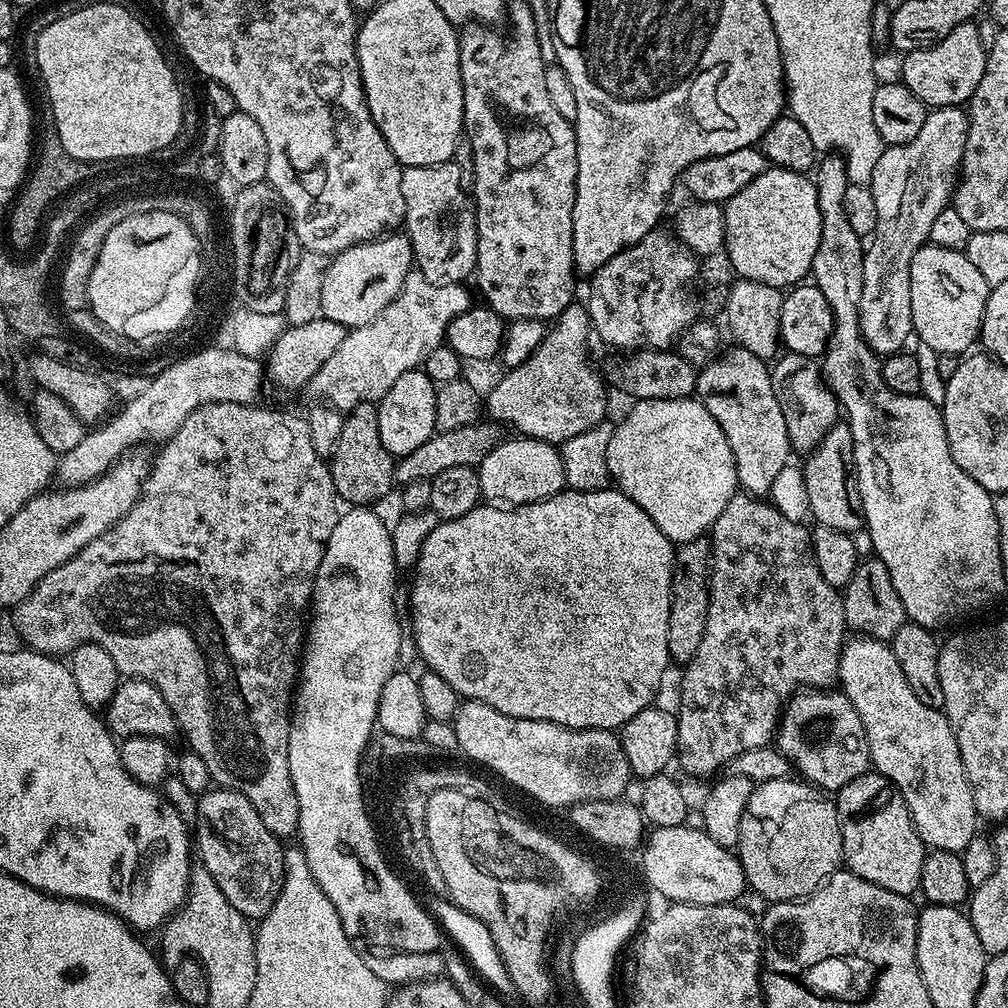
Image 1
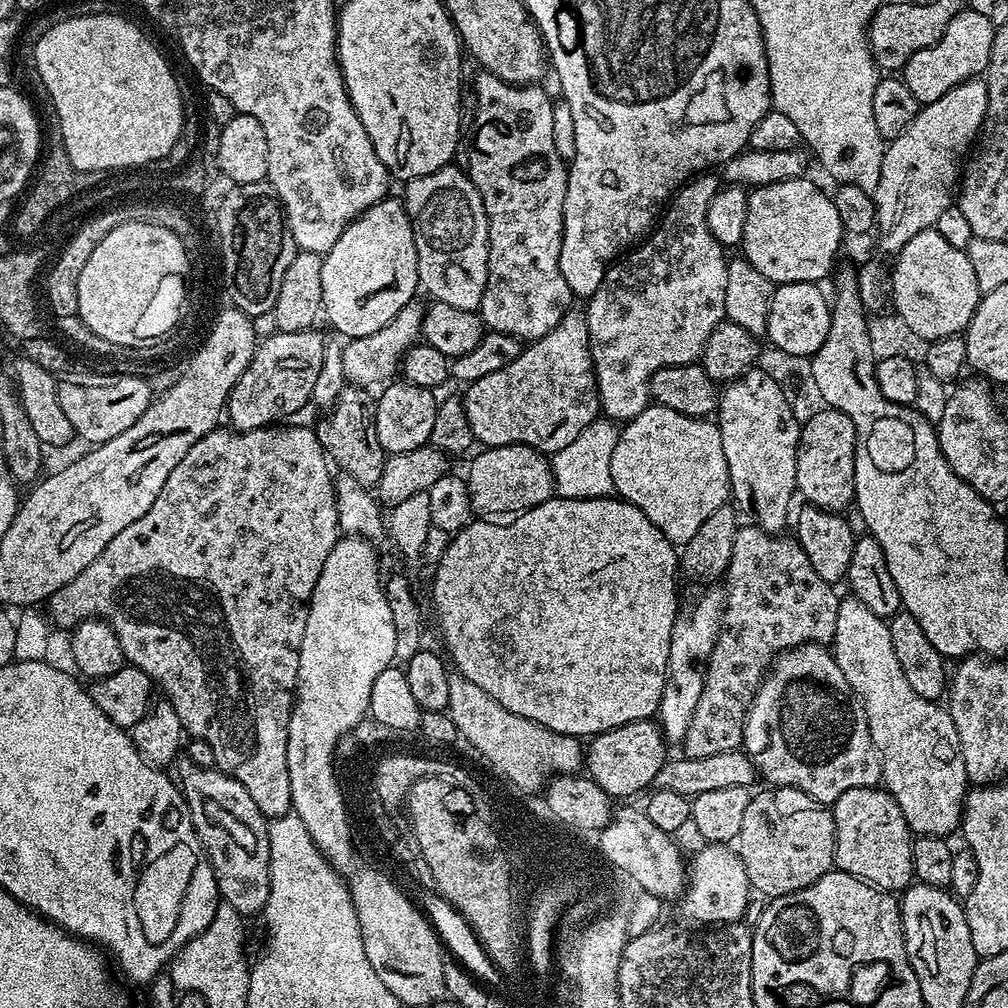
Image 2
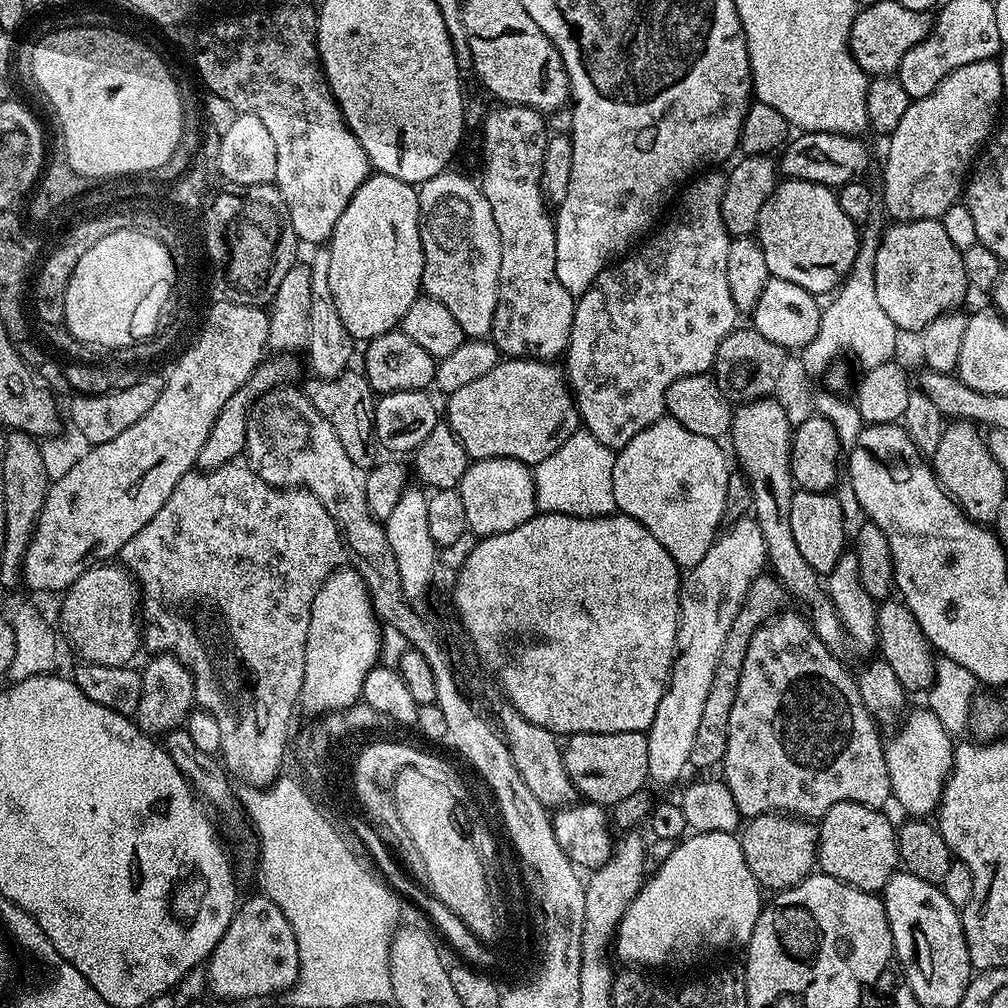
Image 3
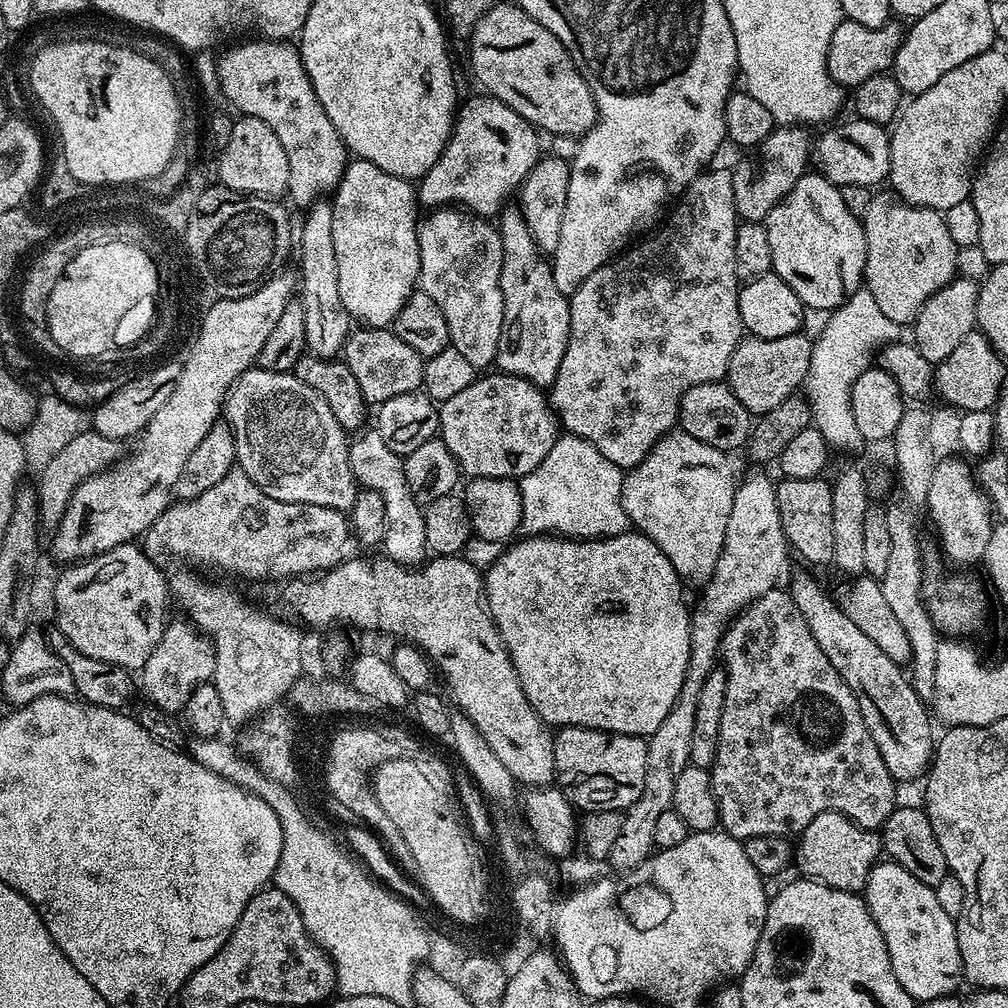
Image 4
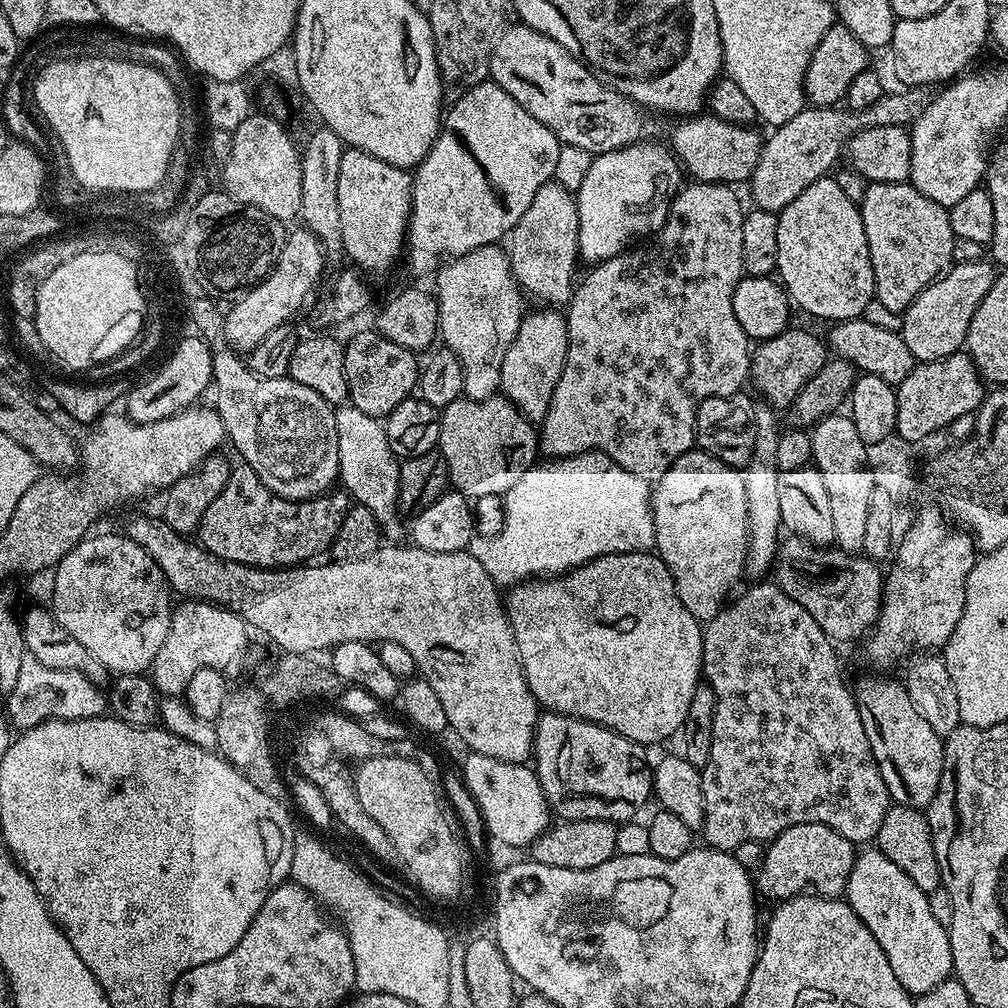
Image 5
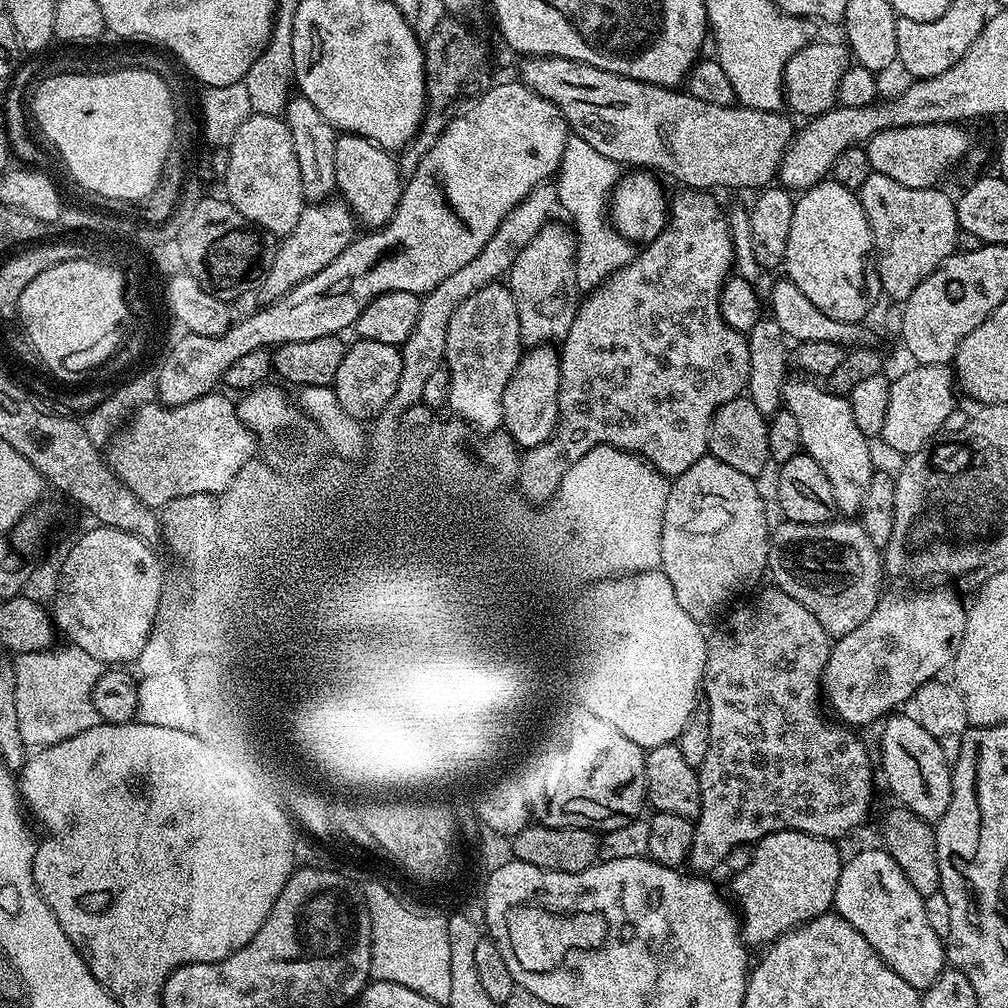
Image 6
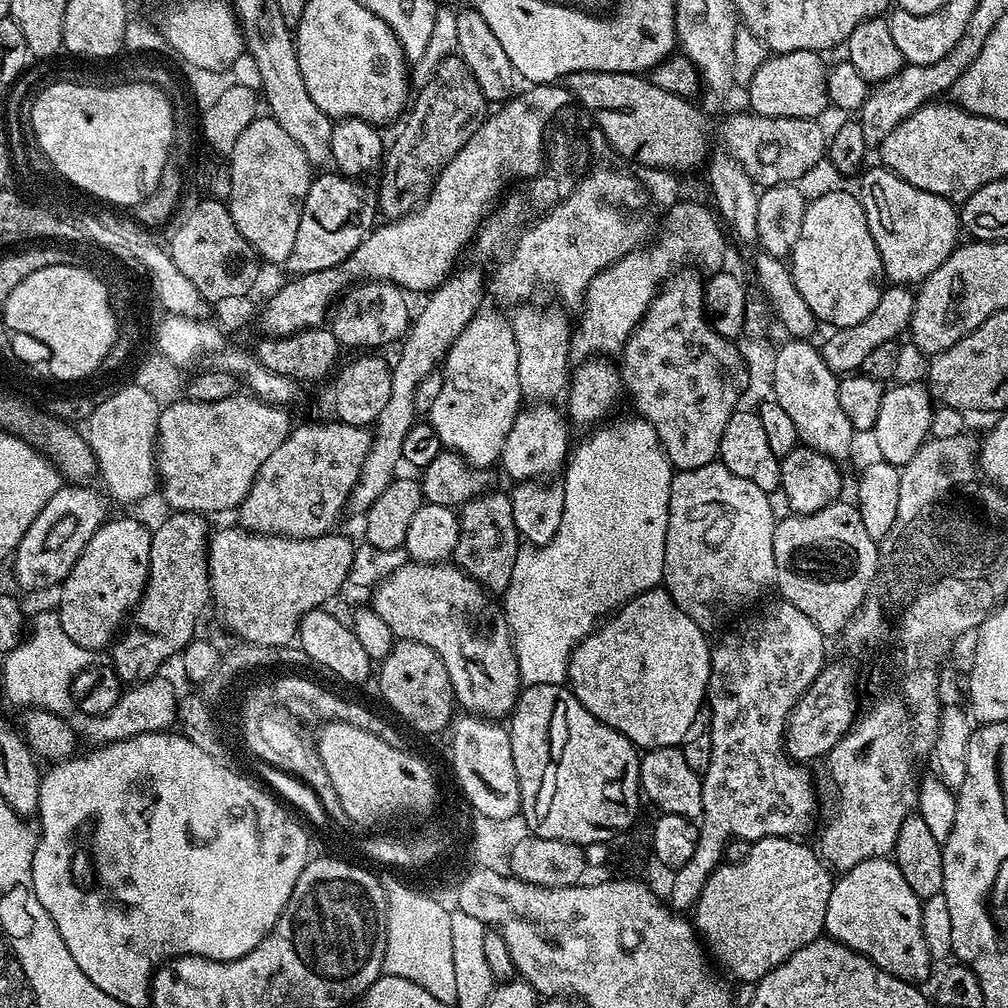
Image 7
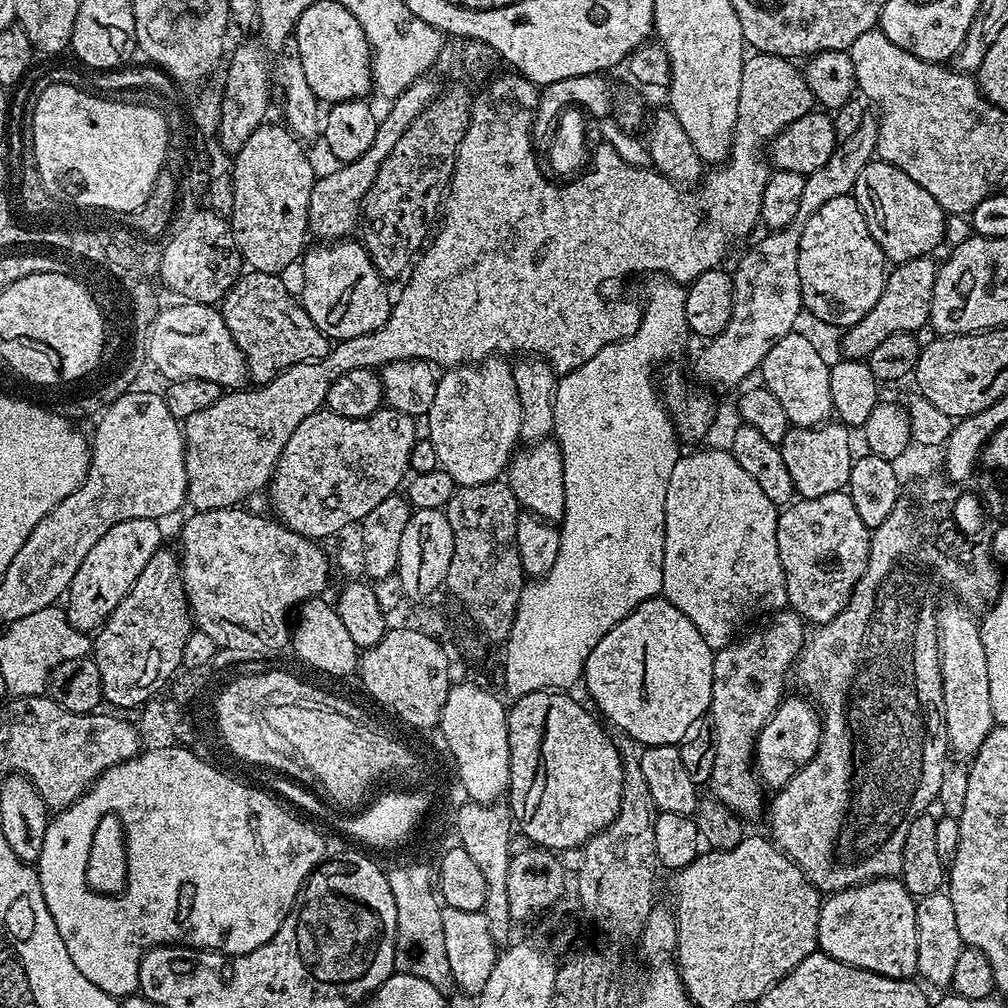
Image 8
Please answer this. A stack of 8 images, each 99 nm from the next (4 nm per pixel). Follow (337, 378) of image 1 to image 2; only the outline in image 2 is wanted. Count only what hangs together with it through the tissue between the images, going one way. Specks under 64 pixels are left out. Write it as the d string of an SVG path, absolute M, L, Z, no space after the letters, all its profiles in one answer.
M413 298L406 306L402 306L402 310L398 310L398 314L394 314L394 318L390 318L390 322L386 322L386 326L382 326L382 330L366 334L362 338L349 339L342 348L345 381L352 386L383 385L391 381L395 372L397 375L405 354L421 339L424 310L425 305L419 304L419 299Z

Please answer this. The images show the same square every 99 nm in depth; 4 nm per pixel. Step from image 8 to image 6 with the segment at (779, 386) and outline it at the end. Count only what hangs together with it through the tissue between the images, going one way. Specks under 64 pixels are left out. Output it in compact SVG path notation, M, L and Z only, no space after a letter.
M789 379L785 383L783 407L794 414L798 422L803 451L814 458L814 462L822 466L822 474L830 478L837 513L844 518L855 517L863 509L866 490L870 490L870 478L874 471L869 437L858 430L847 395L833 392L815 379L800 379L804 380Z

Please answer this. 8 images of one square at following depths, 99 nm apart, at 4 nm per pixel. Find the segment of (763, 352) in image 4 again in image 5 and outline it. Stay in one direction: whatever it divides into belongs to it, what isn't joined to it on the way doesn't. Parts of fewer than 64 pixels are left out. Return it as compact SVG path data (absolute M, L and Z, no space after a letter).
M789 326L774 338L759 341L751 357L751 383L756 383L757 390L764 395L761 397L773 409L784 410L792 405L802 386L806 386L806 382L810 382L810 378L814 378L814 374L818 374L818 370L822 370L822 366L828 363L830 352L821 337L819 340L814 333L807 332L804 328Z

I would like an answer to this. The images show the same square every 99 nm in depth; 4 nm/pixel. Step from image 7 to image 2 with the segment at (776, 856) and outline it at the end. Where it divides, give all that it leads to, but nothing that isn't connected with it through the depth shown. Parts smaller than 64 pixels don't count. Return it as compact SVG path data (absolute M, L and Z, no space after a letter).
M883 786L874 788L855 788L846 790L842 798L831 805L834 826L836 827L836 863L835 867L841 872L849 872L854 878L873 884L884 892L893 894L903 893L904 889L913 883L912 871L912 842L914 833L909 828L902 810L896 799Z

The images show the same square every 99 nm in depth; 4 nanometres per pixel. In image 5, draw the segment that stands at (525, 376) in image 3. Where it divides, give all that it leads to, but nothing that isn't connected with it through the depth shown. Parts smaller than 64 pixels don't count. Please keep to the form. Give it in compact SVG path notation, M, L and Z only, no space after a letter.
M503 395L489 400L461 398L440 413L440 457L448 471L449 485L473 501L487 496L503 498L538 460L538 428Z

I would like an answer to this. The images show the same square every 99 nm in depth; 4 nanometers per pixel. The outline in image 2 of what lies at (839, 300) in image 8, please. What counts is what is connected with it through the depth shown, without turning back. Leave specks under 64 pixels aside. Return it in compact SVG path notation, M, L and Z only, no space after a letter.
M808 179L783 180L748 192L742 256L776 286L823 281L823 276L833 271L836 251L846 240L831 195Z

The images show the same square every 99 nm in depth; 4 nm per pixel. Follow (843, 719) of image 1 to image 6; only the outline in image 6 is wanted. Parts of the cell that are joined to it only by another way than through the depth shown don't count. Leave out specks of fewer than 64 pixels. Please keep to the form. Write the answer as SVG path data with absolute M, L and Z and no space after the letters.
M761 587L751 597L753 600L749 604L744 604L741 608L733 607L719 621L721 624L707 637L708 649L706 650L702 696L710 710L710 750L706 750L706 762L702 762L702 766L698 769L702 806L699 816L694 821L696 826L694 846L691 854L688 855L687 862L687 867L696 874L712 874L708 872L714 871L716 867L719 869L723 865L726 854L730 854L730 850L734 850L734 846L755 845L756 841L761 840L766 834L774 834L778 830L794 830L795 832L805 832L811 836L820 836L823 840L839 841L839 836L854 831L867 818L868 811L872 808L872 764L874 768L874 760L873 757L872 760L868 757L867 746L852 733L855 731L851 727L832 718L824 720L823 714L820 713L822 677L830 647L829 634L826 630L822 630L818 618L814 618L814 614L810 614L810 610L806 610L806 606L802 606L802 602L790 598L790 594L786 594L781 588L767 587Z

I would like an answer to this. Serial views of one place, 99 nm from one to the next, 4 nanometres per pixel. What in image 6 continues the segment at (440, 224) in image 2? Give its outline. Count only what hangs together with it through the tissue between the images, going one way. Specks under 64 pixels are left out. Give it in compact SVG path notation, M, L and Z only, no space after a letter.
M503 283L487 284L478 290L466 302L454 310L454 318L450 320L450 330L446 330L446 354L444 364L450 377L450 394L447 411L452 411L457 421L468 425L469 429L481 428L481 433L491 434L504 423L502 414L502 396L506 394L506 384L514 374L522 355L522 341L518 326L518 306L514 302L512 292Z

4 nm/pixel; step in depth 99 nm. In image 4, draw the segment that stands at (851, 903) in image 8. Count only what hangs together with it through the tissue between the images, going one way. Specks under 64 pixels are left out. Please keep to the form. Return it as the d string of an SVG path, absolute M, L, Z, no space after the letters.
M885 859L870 870L862 895L874 922L878 922L878 930L882 930L894 974L898 982L902 982L906 994L910 994L917 1002L953 995L957 991L955 988L962 984L962 954L958 954L955 919L946 914L946 910L942 910L935 888L918 882L918 878L910 874L910 870L902 870L902 866L898 866L893 860Z

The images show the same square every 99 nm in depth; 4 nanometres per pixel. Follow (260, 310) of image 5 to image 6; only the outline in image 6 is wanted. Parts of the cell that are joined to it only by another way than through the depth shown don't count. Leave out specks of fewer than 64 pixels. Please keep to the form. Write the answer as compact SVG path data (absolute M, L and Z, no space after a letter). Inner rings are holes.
M332 198L322 204L308 204L304 213L298 218L298 226L290 230L288 235L279 241L275 249L276 257L271 257L262 277L264 300L271 302L285 296L298 282L306 282L318 270L330 266L346 246L350 246L358 235L358 221L352 215L347 204ZM337 200L337 201L336 201ZM357 228L357 229L356 229Z

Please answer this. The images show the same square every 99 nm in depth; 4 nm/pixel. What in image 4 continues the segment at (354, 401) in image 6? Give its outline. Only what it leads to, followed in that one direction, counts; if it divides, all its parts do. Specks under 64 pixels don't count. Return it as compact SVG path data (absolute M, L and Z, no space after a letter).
M357 327L344 343L342 359L350 374L354 374L358 387L362 389L362 398L369 406L385 404L390 398L398 398L398 394L419 392L424 387L425 357L406 346L406 342L388 328Z

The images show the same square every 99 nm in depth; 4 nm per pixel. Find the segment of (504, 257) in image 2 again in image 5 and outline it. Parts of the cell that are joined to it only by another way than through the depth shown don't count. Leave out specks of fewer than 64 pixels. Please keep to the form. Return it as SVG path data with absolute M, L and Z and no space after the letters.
M544 306L541 312L529 311L521 319L518 334L502 358L502 374L499 391L504 399L511 400L527 420L543 422L554 398L554 386L562 378L568 349L568 321L563 311L552 306Z

